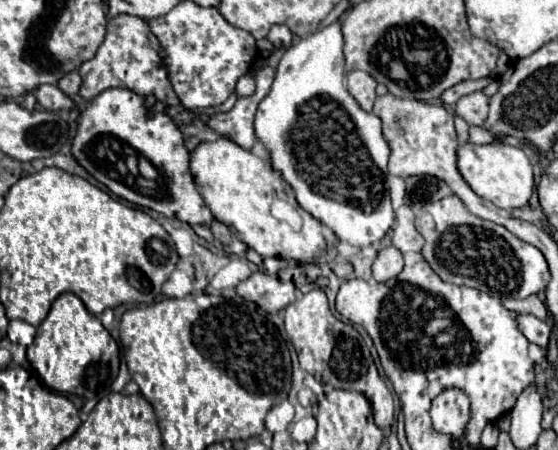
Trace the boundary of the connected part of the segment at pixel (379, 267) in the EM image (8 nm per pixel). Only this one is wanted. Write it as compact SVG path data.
M387 247L379 251L375 263L373 263L373 279L379 283L385 283L393 277L397 277L403 269L403 255L395 247Z

